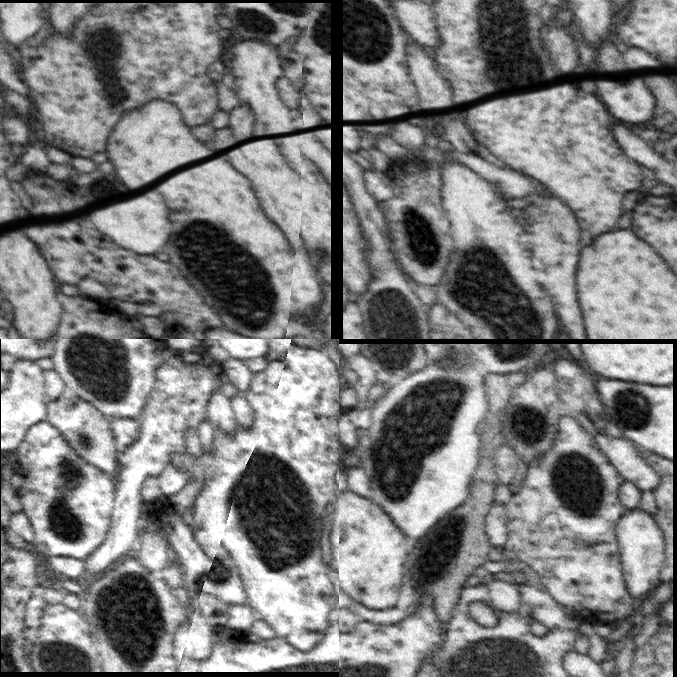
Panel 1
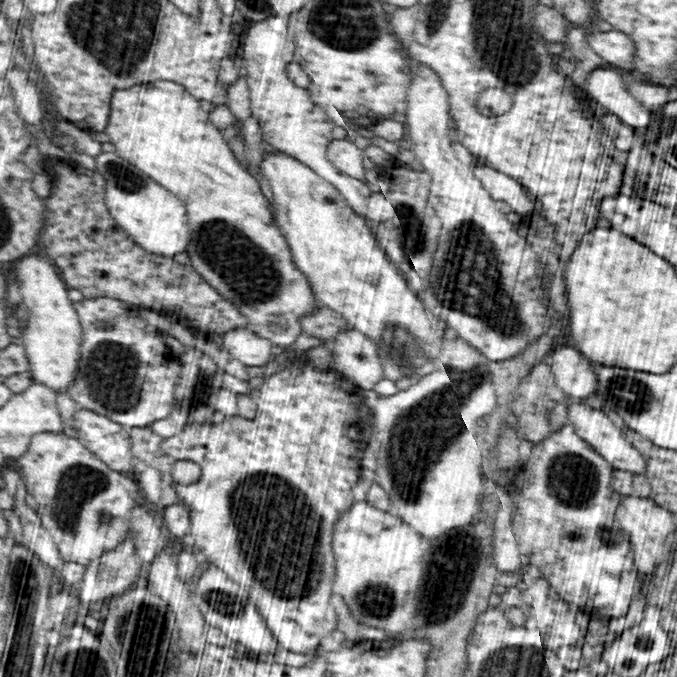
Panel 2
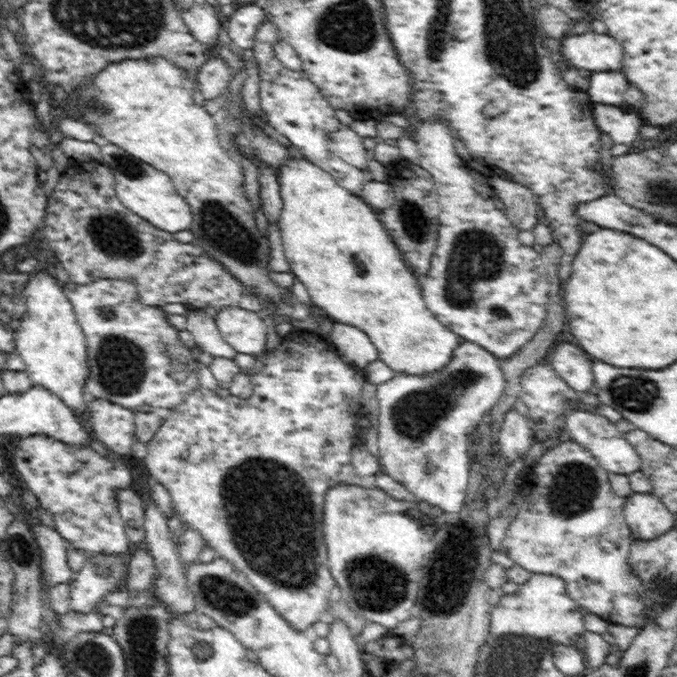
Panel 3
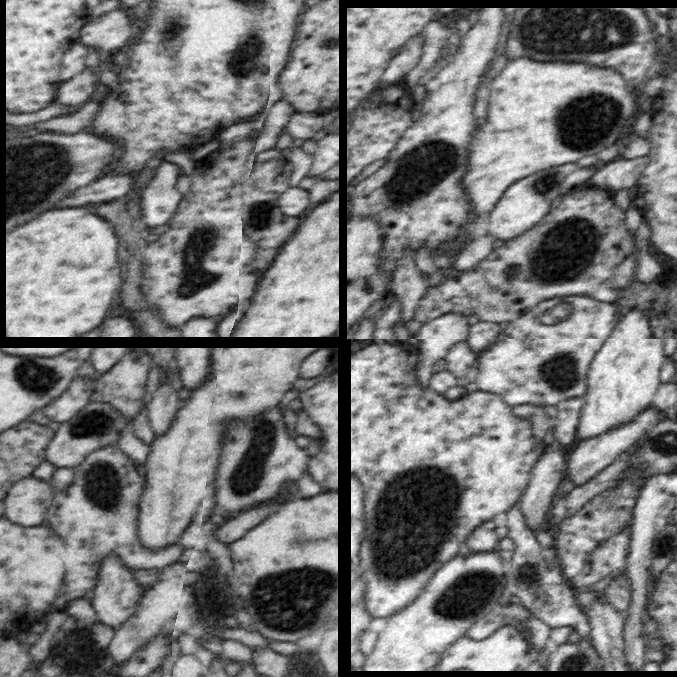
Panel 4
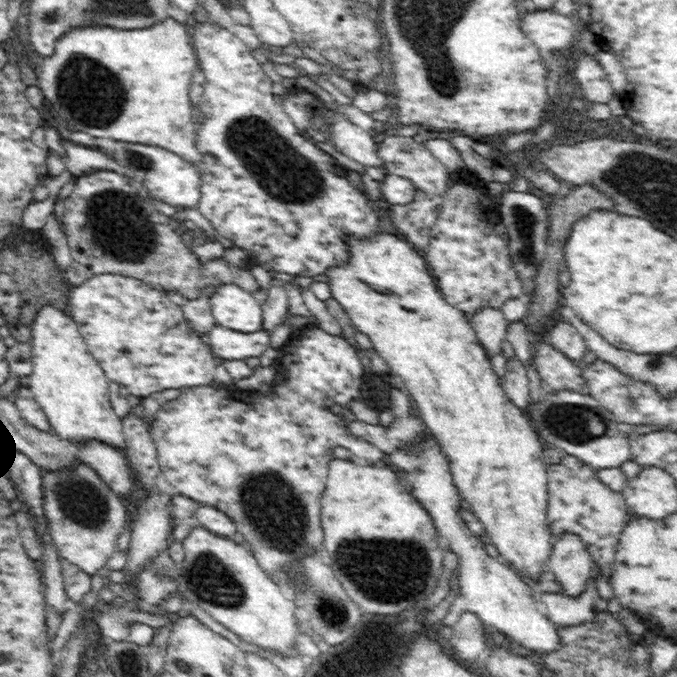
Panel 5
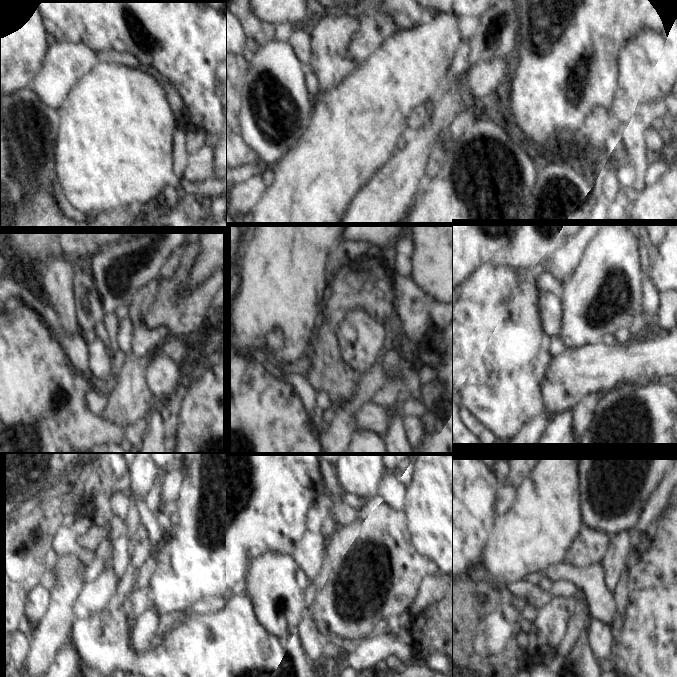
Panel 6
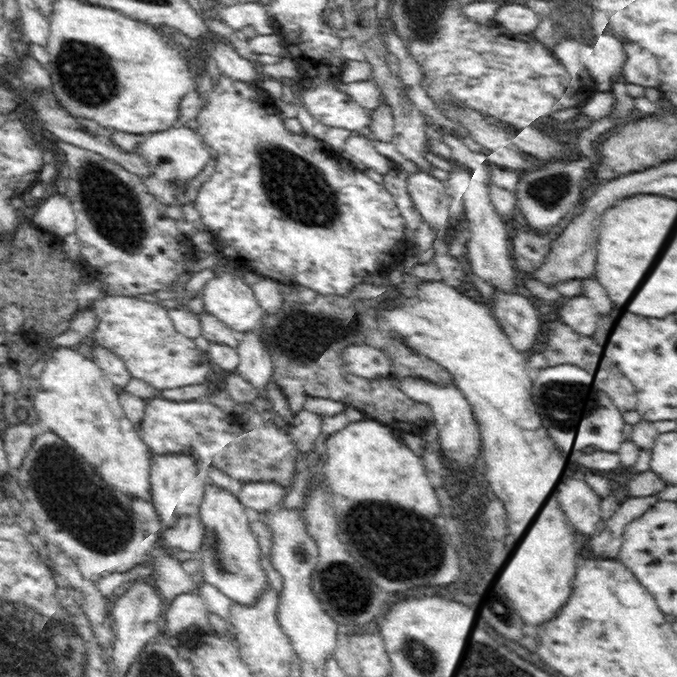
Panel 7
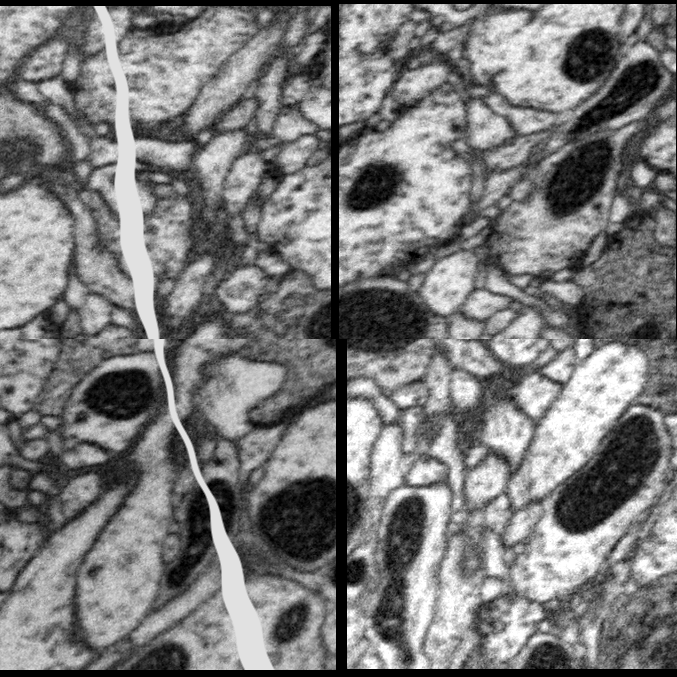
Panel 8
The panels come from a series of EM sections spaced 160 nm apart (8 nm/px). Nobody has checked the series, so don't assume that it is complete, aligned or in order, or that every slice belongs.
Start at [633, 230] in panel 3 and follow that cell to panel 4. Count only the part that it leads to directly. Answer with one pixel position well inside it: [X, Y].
[105, 190]

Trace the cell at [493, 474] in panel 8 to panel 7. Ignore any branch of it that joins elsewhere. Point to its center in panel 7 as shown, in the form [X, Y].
[230, 559]

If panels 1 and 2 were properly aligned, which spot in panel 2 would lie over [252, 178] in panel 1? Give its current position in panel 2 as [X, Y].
[268, 185]

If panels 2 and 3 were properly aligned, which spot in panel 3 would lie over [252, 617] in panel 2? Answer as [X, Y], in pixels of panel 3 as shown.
[248, 607]

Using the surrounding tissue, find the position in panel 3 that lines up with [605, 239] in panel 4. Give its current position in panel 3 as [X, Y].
[77, 220]

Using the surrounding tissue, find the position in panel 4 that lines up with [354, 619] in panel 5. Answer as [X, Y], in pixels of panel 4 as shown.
[319, 640]

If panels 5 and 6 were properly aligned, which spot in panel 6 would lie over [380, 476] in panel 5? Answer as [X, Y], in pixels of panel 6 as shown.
[430, 240]

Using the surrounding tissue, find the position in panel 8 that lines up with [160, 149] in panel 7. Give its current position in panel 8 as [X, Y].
[517, 142]

